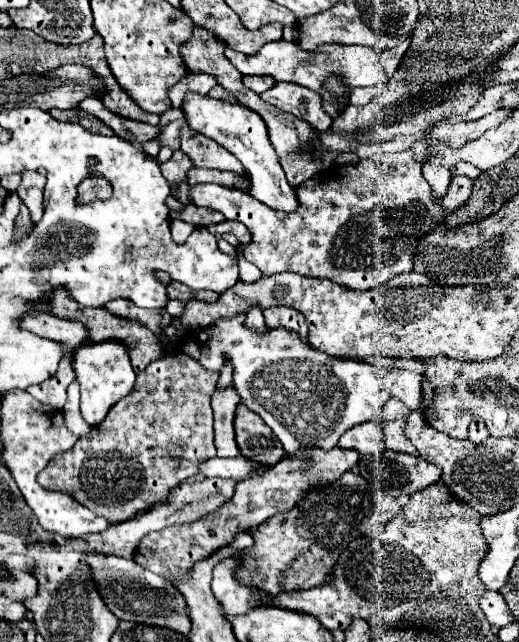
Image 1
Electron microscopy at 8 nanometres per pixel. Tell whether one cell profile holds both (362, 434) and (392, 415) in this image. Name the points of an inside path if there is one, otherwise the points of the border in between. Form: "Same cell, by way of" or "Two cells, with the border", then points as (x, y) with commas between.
Two cells, with the border (343, 435), (356, 425), (362, 425), (362, 423), (368, 423), (368, 421), (377, 419), (382, 422), (386, 443)

